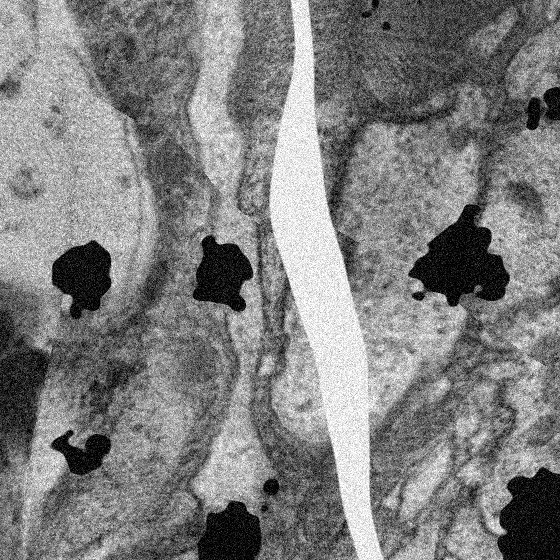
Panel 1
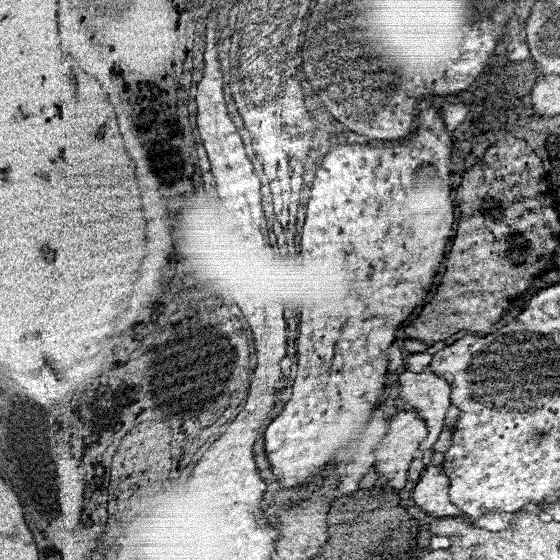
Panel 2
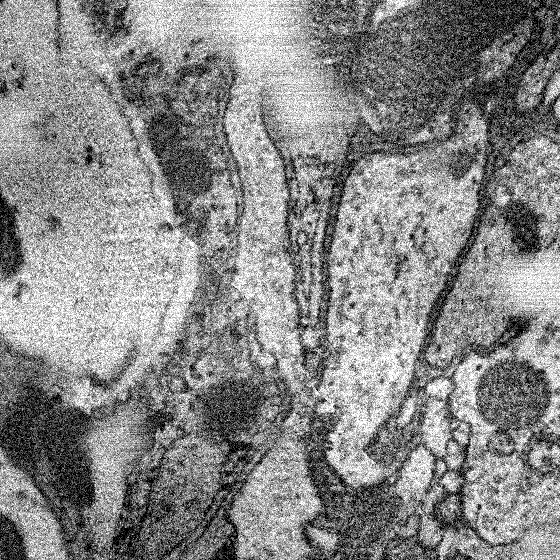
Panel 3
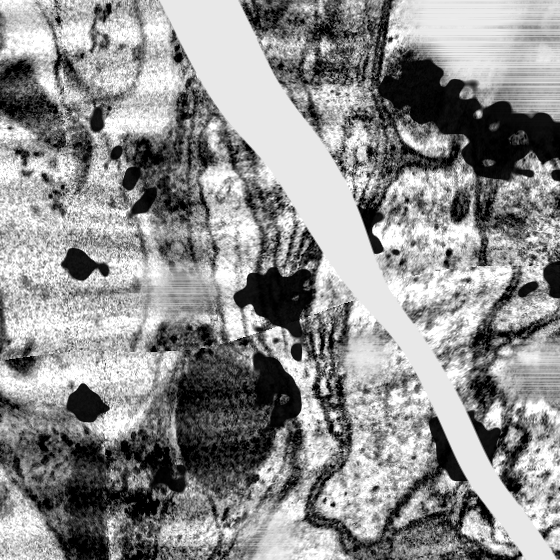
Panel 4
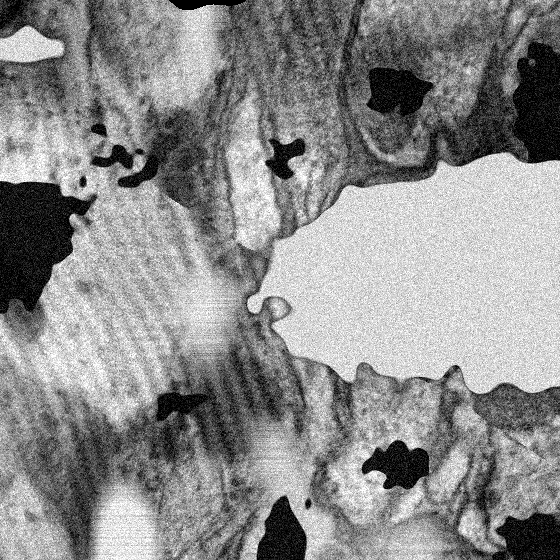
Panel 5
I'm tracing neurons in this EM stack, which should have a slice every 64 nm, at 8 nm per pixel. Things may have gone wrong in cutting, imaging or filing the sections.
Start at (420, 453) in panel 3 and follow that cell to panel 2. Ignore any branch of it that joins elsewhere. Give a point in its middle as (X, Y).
(396, 452)

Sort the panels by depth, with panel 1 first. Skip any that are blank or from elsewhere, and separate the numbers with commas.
1, 3, 2, 5, 4

